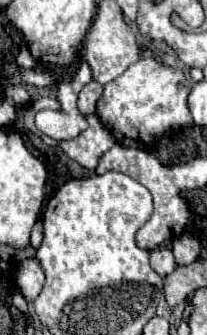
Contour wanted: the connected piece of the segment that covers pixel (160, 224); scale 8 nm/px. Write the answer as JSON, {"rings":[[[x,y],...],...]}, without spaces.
{"rings":[[[115,144],[115,148],[111,148],[101,160],[99,160],[99,166],[97,166],[97,174],[105,174],[109,170],[115,170],[115,172],[123,172],[127,176],[131,176],[133,180],[141,182],[145,188],[149,188],[149,192],[153,194],[153,202],[155,202],[155,212],[151,216],[151,220],[139,228],[137,236],[135,236],[135,242],[139,248],[145,248],[145,250],[153,250],[157,248],[163,240],[173,240],[177,236],[181,236],[189,224],[191,224],[191,212],[187,208],[187,204],[181,200],[179,196],[179,188],[175,186],[173,182],[173,176],[171,176],[171,168],[163,166],[151,152],[145,152],[145,150],[127,150],[123,148],[121,144]]]}

